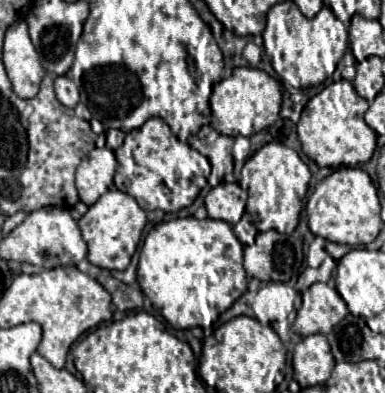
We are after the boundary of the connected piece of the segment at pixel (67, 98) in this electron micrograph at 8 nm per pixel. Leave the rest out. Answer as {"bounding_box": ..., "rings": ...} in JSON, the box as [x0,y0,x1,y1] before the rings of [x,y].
{"bounding_box":[54,76,78,108],"rings":[[[56,76],[54,78],[54,92],[56,92],[56,98],[66,108],[74,108],[78,104],[78,88],[68,76]]]}

